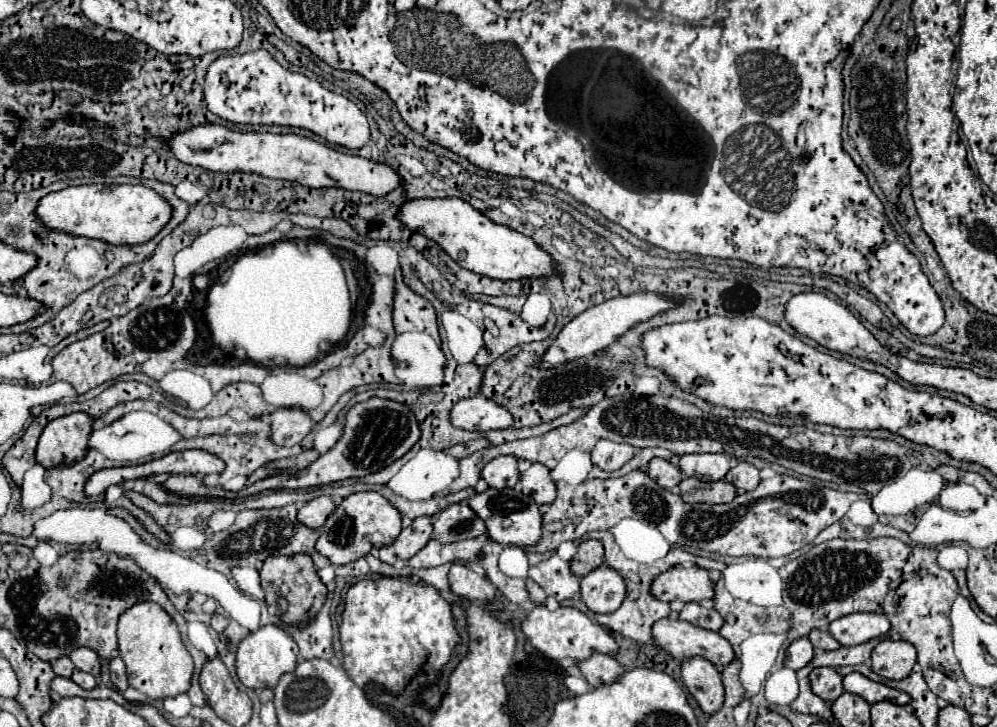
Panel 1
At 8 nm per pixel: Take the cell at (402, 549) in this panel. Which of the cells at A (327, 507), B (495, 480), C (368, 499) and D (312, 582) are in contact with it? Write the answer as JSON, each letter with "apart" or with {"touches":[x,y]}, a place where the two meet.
{"A":"apart","B":"apart","C":{"touches":[396,537]},"D":"apart"}

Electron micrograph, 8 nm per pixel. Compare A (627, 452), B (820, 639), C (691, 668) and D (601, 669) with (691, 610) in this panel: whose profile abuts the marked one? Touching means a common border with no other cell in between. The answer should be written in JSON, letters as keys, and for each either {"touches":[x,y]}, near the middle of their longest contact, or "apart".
{"A":"apart","B":"apart","C":"apart","D":"apart"}

